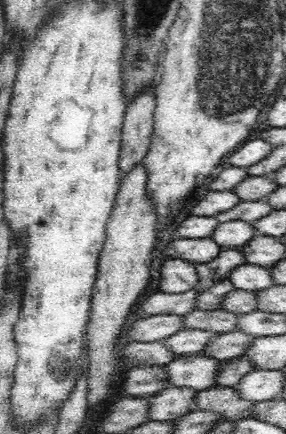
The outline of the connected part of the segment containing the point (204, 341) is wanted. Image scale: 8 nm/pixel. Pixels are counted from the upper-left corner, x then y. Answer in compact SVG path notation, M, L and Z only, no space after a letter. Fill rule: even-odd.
M185 328L181 331L161 339L163 344L169 346L178 356L201 355L203 349L211 343L211 339L219 337L219 333L213 331L201 331L201 329Z

